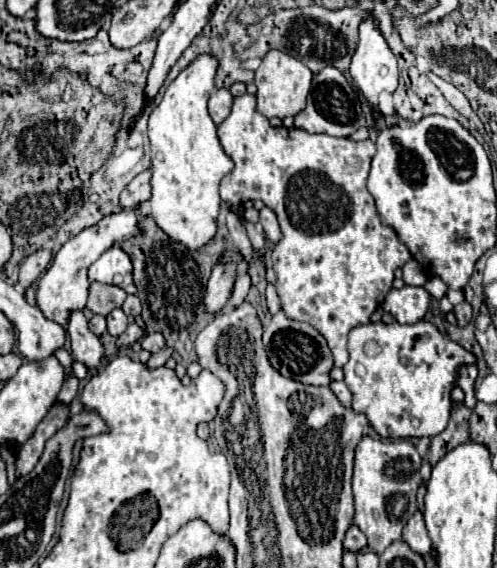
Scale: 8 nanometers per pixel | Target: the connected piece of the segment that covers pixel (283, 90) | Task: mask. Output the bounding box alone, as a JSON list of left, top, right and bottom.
[255,51,311,119]

